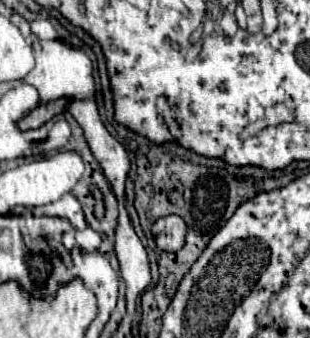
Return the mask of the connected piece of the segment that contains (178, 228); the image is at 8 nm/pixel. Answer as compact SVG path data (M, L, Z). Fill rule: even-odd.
M166 215L154 223L152 233L158 249L178 251L186 241L186 221L178 215Z

